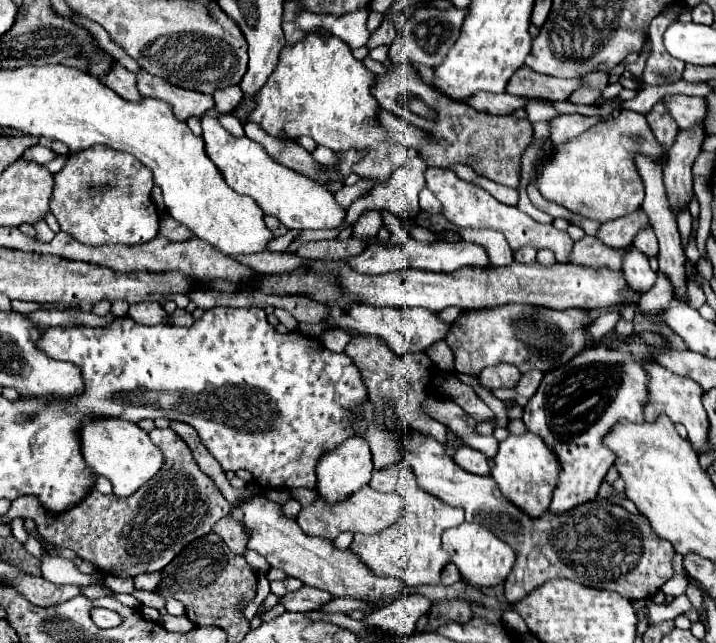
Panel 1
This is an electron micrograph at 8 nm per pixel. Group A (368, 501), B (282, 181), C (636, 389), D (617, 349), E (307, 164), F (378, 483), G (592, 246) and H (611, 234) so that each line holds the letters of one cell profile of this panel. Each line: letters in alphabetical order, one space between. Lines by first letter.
A
B
C D
E
F
G
H

